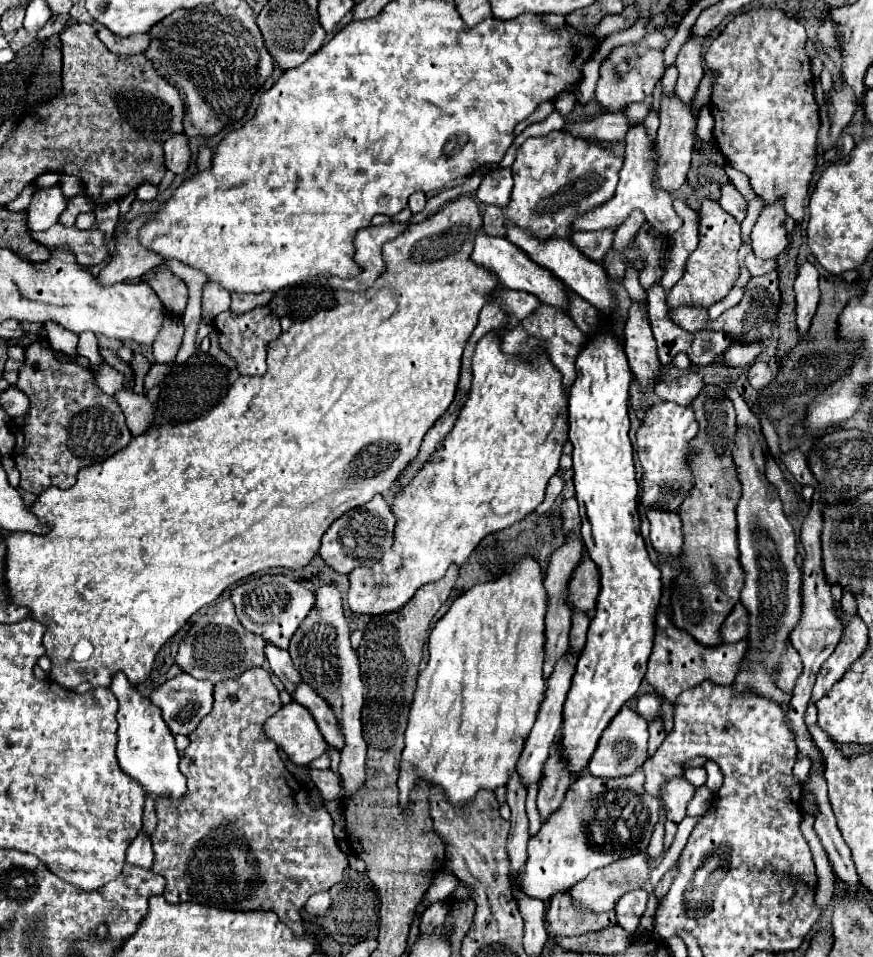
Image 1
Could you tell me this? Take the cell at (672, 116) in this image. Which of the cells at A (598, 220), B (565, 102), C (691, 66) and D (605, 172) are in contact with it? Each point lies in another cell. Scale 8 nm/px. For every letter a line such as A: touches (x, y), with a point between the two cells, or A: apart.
A: touches (653, 172)
B: apart
C: touches (680, 99)
D: apart

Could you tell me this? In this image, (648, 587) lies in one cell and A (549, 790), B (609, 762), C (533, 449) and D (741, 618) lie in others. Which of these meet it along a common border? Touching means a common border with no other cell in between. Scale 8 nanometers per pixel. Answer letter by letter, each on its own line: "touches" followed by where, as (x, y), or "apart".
A: touches (564, 761)
B: touches (602, 732)
C: touches (567, 415)
D: apart

